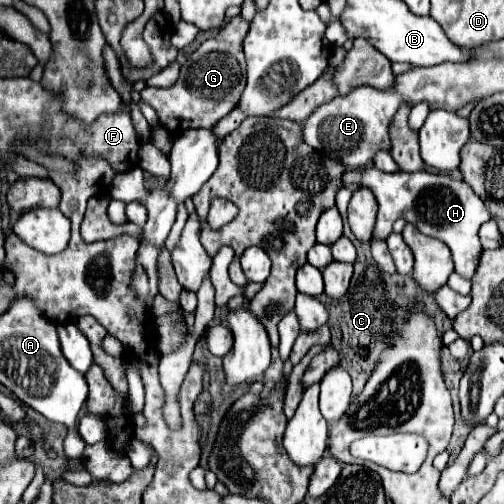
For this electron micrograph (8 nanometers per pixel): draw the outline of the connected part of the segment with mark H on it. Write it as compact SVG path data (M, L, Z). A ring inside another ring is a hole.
M366 166L364 170L348 170L344 174L344 182L366 186L376 196L380 210L378 210L372 238L386 240L392 232L392 224L396 222L396 218L414 212L416 202L420 202L420 218L424 224L424 234L442 240L450 248L458 274L470 278L476 272L478 258L482 252L478 230L484 222L490 220L490 210L486 208L484 200L476 196L474 190L464 180L454 180L446 174L430 174L426 170L388 174L374 166Z

